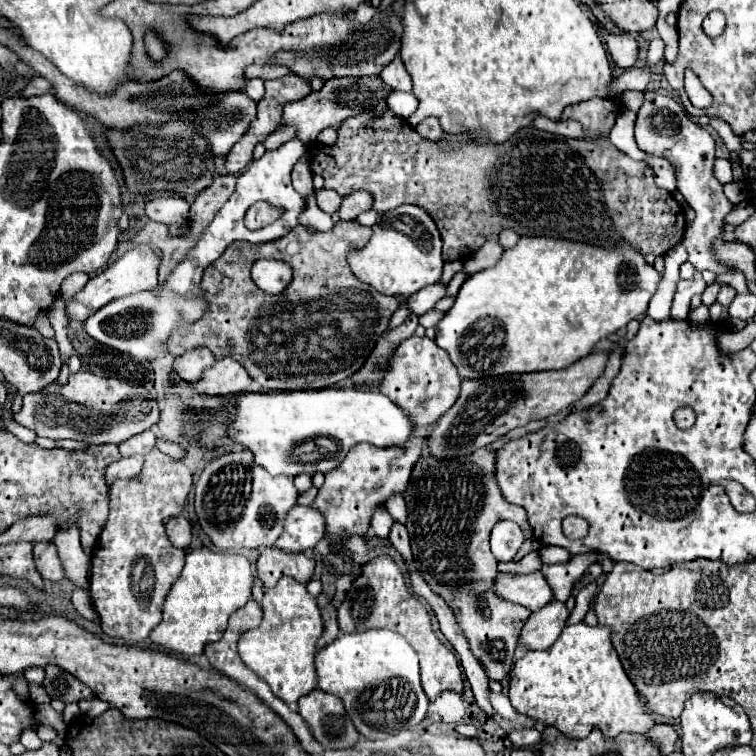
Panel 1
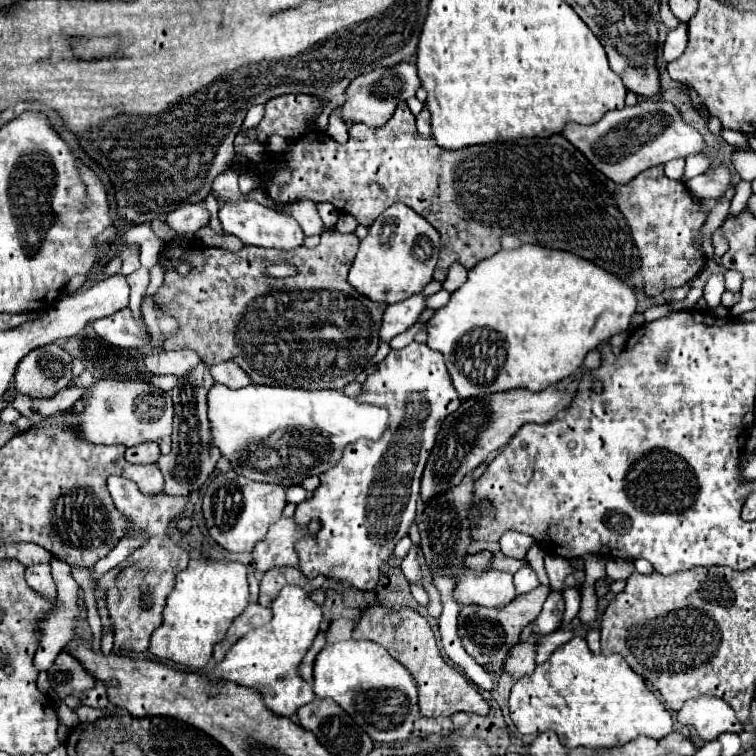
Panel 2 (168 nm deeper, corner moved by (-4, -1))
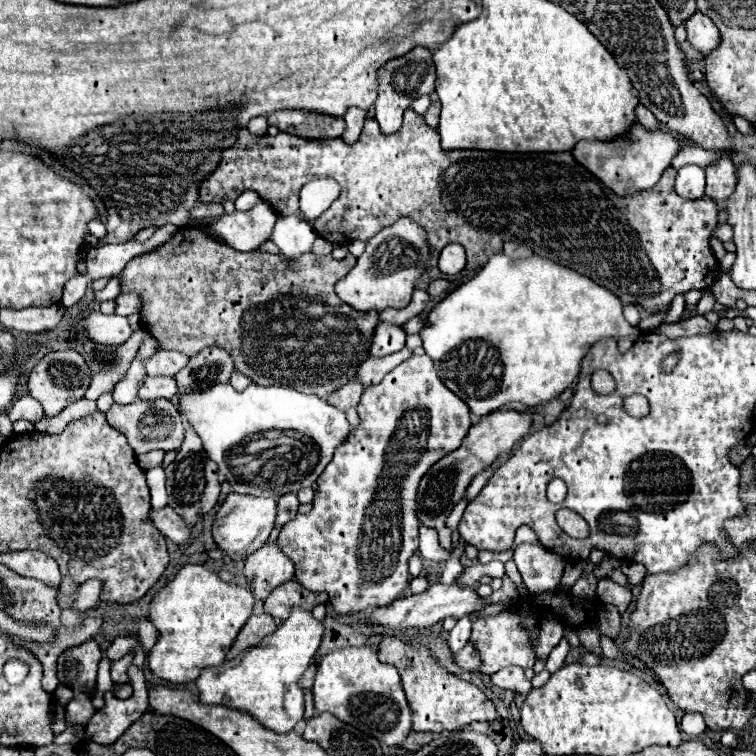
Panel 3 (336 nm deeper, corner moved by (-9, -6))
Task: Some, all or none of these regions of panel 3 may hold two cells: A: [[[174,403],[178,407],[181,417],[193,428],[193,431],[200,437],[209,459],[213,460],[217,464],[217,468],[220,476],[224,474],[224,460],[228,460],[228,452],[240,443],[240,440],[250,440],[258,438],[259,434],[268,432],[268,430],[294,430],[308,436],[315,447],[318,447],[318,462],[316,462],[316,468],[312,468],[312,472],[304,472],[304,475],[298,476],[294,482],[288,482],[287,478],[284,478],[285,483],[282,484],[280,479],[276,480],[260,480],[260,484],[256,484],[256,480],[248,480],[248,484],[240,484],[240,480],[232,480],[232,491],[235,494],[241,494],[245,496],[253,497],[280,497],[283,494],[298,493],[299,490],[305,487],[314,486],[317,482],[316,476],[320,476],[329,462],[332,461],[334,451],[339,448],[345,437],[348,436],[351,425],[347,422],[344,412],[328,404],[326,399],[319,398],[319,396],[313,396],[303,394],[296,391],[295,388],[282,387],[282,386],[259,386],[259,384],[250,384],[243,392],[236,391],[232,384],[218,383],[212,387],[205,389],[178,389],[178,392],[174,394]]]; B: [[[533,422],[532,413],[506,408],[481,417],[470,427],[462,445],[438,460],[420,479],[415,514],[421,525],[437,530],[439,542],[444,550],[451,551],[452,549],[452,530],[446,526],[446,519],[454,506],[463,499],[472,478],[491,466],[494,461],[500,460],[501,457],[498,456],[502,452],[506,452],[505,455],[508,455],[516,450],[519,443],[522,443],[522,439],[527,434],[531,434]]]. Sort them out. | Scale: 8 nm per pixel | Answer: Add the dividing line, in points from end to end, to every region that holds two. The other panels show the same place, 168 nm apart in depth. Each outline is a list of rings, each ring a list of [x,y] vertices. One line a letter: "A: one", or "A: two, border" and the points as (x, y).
A: one
B: one

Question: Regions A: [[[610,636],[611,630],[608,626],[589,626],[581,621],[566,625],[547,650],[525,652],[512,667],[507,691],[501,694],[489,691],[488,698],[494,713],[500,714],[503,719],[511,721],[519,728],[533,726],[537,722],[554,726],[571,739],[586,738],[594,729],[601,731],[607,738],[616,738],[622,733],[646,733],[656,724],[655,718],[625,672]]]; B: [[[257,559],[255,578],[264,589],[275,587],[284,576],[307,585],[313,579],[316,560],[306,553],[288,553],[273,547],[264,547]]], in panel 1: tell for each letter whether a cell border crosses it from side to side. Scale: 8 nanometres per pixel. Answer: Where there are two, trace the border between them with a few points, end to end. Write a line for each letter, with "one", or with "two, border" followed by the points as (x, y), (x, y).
A: two, border (506, 691), (510, 705), (518, 713), (537, 721)
B: one

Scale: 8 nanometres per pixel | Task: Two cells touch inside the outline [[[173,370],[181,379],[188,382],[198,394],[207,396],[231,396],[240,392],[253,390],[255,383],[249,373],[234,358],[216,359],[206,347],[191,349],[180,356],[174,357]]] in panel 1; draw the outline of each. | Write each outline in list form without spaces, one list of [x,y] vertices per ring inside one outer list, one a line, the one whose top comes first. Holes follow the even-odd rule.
[[[206,347],[191,349],[180,356],[174,357],[173,370],[187,382],[199,381],[207,367],[214,365],[216,358]]]
[[[221,358],[216,359],[214,365],[207,367],[207,369],[202,373],[202,377],[199,381],[188,382],[188,385],[192,386],[193,390],[198,394],[207,396],[231,396],[240,394],[240,392],[253,390],[255,383],[249,376],[249,373],[239,362],[234,360],[234,358]]]

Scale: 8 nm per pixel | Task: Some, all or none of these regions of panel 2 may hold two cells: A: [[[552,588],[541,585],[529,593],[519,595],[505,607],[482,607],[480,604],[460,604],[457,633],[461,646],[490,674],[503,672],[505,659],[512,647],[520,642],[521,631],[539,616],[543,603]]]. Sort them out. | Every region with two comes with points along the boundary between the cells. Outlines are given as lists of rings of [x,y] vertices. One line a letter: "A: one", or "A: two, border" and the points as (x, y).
A: one

